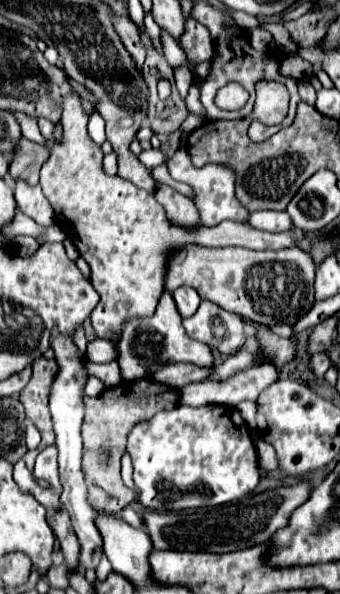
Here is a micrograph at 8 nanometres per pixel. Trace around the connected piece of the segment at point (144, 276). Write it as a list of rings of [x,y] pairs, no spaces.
[[[68,95],[64,99],[64,111],[62,111],[60,123],[62,123],[62,141],[46,143],[50,157],[42,165],[40,187],[46,195],[46,199],[54,207],[56,223],[66,231],[66,237],[76,245],[80,257],[84,257],[92,269],[90,281],[92,281],[94,289],[98,291],[100,301],[98,301],[96,309],[92,311],[90,319],[92,319],[92,327],[94,327],[98,337],[112,339],[114,335],[120,333],[120,327],[128,317],[152,315],[152,311],[156,309],[156,303],[164,291],[166,259],[168,259],[170,251],[180,247],[180,245],[186,245],[186,243],[198,243],[204,247],[230,247],[230,245],[234,247],[236,245],[236,247],[246,247],[246,249],[272,249],[272,251],[276,251],[276,249],[294,247],[296,243],[306,239],[306,233],[302,229],[296,229],[296,227],[292,227],[284,233],[270,233],[270,231],[262,231],[262,229],[256,229],[252,225],[236,223],[236,221],[222,221],[216,227],[200,227],[196,231],[176,227],[166,219],[164,207],[154,199],[152,193],[138,189],[136,185],[132,185],[130,181],[124,181],[122,177],[110,177],[102,171],[104,153],[88,137],[88,131],[86,131],[88,115],[84,113],[80,99],[76,95]]]

